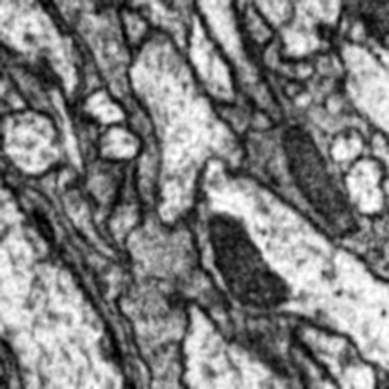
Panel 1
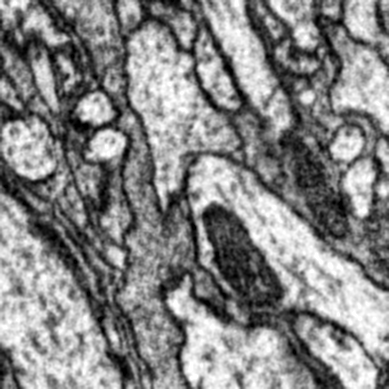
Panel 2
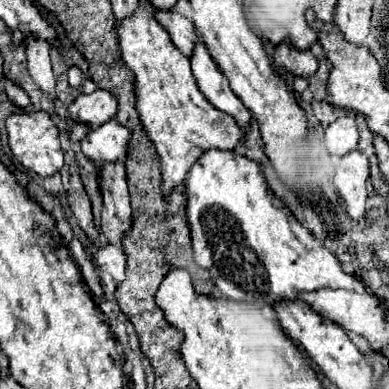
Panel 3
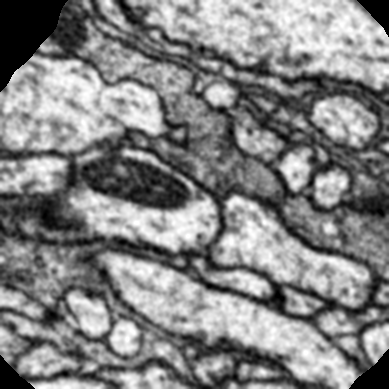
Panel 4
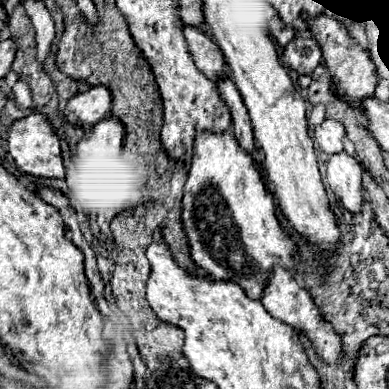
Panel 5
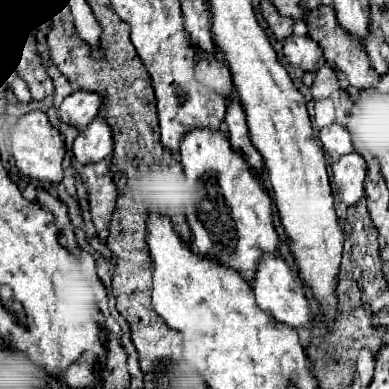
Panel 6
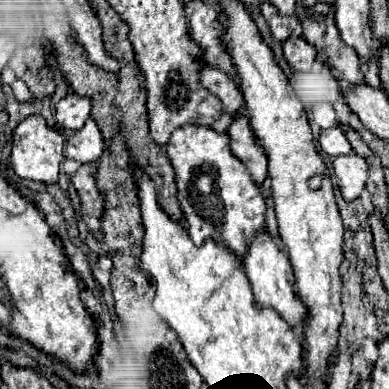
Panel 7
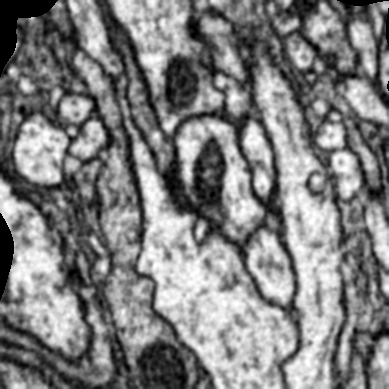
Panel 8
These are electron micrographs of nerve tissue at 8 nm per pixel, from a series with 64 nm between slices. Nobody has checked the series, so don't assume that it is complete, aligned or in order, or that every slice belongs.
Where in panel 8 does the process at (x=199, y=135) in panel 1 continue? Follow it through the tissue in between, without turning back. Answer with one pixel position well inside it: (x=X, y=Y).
(x=176, y=64)

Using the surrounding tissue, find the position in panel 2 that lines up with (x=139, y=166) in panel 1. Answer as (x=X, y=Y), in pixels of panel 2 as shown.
(x=133, y=165)

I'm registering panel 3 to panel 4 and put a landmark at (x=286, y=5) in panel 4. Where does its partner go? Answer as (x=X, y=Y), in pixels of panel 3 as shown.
(x=2, y=274)

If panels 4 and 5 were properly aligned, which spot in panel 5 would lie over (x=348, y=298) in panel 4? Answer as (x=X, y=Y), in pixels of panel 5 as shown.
(x=152, y=2)

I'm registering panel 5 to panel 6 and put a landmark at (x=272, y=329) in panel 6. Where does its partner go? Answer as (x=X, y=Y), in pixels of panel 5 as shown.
(x=275, y=324)

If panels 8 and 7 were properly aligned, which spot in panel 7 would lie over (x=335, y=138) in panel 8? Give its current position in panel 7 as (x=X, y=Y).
(x=336, y=142)

